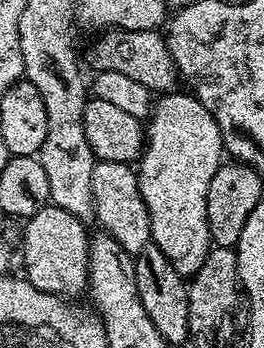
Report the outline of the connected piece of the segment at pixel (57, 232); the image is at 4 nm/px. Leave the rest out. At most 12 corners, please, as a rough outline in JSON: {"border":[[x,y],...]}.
{"border":[[48,204],[22,227],[24,277],[71,296],[90,281],[87,223]]}

